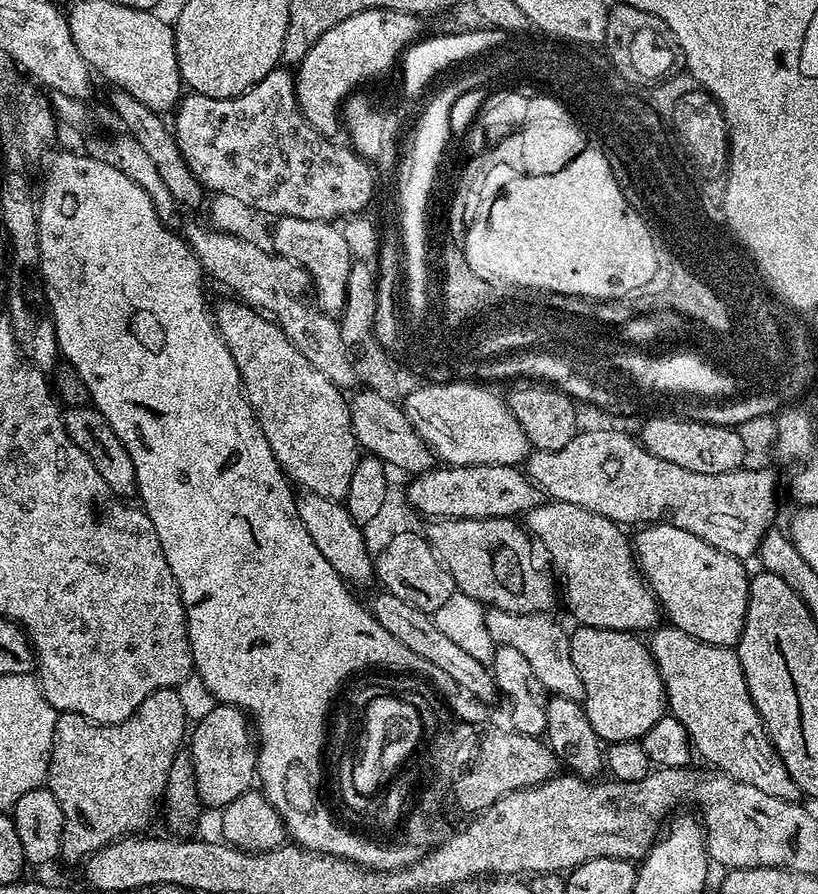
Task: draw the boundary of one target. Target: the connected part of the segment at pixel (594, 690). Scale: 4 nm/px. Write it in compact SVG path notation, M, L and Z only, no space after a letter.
M576 626L571 629L570 658L574 658L574 666L578 670L578 678L582 678L584 691L584 713L590 718L590 726L599 734L601 741L639 740L665 715L664 683L658 674L658 666L654 662L648 645L639 635L618 630L602 630L601 628L585 628Z

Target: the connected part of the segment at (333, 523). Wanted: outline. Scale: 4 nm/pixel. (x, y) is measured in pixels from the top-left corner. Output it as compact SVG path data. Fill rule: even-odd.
M301 491L296 496L296 513L298 518L302 518L302 526L306 526L310 539L314 546L318 546L322 558L326 558L326 562L334 566L343 580L352 586L368 584L374 580L374 556L367 550L361 525L352 519L341 501L327 500L322 498L322 494Z

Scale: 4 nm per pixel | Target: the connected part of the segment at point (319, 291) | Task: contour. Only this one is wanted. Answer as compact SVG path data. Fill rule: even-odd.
M281 216L273 224L276 225L272 228L271 247L275 255L287 256L289 260L301 265L307 279L312 279L312 284L316 287L316 307L327 316L339 317L344 309L344 296L347 294L347 276L354 261L341 229L335 223L326 220L307 220L289 216Z

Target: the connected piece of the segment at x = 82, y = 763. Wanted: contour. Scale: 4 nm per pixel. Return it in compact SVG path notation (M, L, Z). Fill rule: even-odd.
M163 688L150 694L150 698L138 706L135 714L121 724L96 724L73 712L57 715L46 786L54 798L58 798L58 806L62 806L64 815L64 833L59 854L61 861L87 861L99 848L147 829L144 827L151 822L152 815L155 812L157 815L166 786L166 774L170 774L170 762L174 762L174 758L182 751L183 744L180 743L183 740L185 743L189 724L175 688Z

